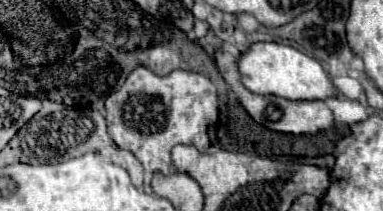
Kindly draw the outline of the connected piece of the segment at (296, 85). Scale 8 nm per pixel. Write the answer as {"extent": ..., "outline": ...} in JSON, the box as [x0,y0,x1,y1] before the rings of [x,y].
{"extent":[239,43,337,101],"outline":[[[253,43],[251,49],[241,55],[239,67],[241,67],[241,79],[251,93],[277,95],[277,97],[293,99],[293,101],[315,101],[315,99],[325,101],[337,95],[337,89],[331,77],[323,71],[319,61],[307,57],[305,53],[289,45]]]}

